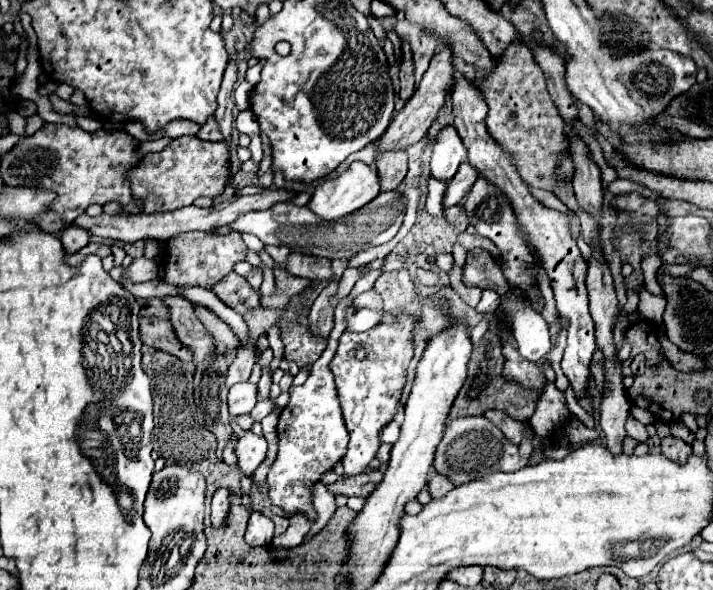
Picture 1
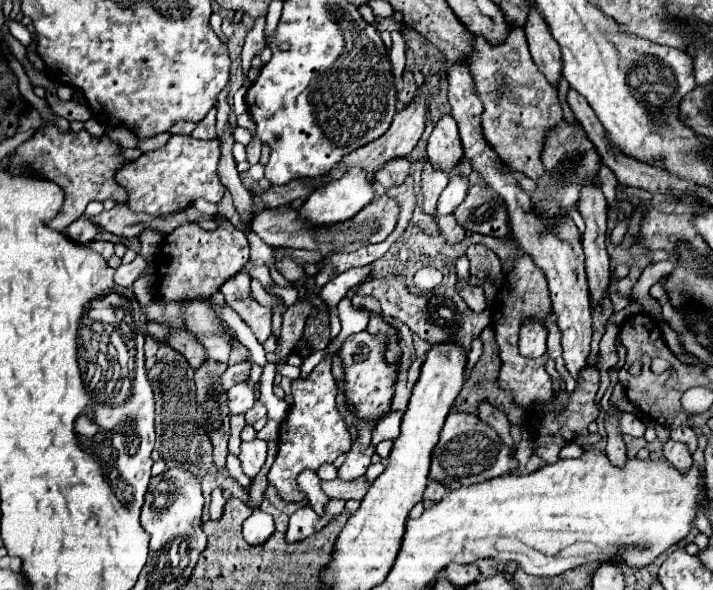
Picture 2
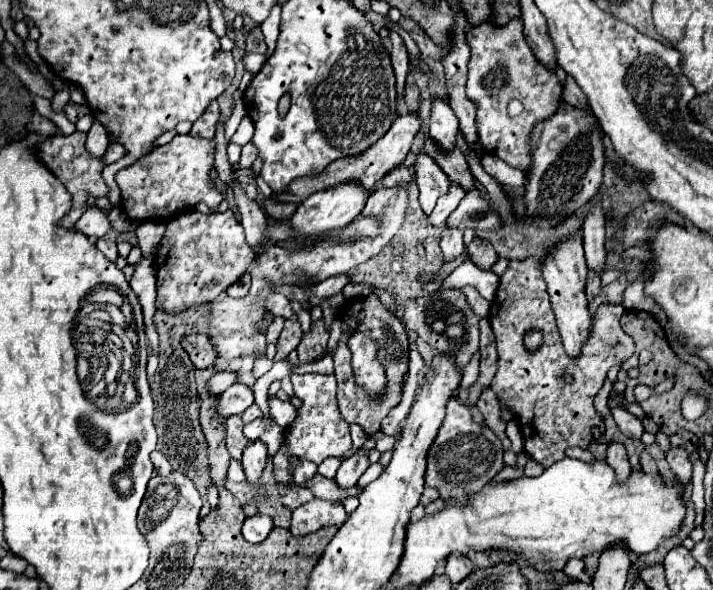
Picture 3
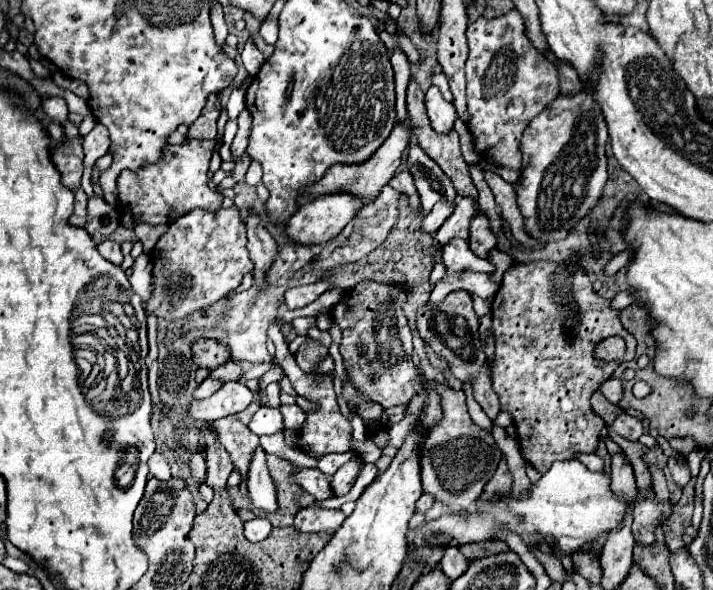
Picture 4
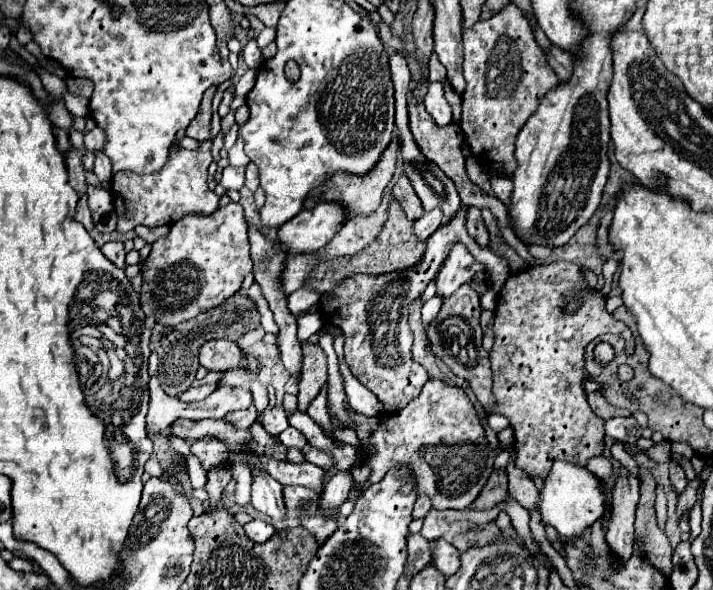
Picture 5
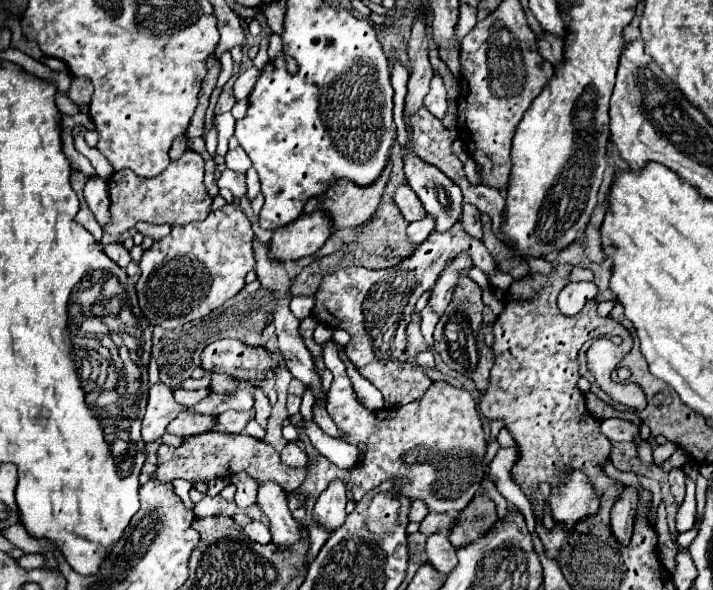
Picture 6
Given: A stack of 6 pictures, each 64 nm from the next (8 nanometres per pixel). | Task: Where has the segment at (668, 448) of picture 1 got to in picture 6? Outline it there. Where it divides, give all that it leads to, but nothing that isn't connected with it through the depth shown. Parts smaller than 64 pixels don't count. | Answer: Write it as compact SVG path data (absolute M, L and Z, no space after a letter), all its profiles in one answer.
M672 468L670 470L670 486L672 486L672 494L678 506L682 506L684 502L684 492L686 492L686 484L684 484L684 472L680 468Z

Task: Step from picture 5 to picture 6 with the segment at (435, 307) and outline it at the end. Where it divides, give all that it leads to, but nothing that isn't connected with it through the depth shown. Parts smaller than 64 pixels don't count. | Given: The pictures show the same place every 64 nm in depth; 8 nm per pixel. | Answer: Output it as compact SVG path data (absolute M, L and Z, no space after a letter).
M426 306L426 308L422 310L422 334L424 334L424 338L426 338L428 344L432 344L432 332L434 332L434 326L436 326L436 324L438 324L436 314Z

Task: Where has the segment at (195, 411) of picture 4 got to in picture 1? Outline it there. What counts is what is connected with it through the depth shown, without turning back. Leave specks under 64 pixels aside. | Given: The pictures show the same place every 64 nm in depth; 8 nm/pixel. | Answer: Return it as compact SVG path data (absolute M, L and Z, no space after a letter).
M238 382L230 388L228 392L228 408L230 408L230 414L232 416L238 416L238 414L248 414L254 404L256 404L256 384L250 384L250 382Z

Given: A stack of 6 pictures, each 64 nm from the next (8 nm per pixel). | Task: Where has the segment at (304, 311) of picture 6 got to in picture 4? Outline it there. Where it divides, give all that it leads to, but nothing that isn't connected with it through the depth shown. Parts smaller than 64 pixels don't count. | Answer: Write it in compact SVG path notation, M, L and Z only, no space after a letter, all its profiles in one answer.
M318 281L316 283L290 288L284 295L285 303L290 310L303 308L315 301L324 292L332 289L332 287L332 284L328 282Z

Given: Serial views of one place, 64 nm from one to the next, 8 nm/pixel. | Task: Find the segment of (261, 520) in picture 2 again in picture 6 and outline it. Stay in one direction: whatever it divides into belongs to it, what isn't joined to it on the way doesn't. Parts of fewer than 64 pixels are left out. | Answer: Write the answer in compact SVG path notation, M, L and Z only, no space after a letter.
M250 522L250 524L246 524L244 532L248 534L250 540L254 540L258 544L268 544L270 542L270 530L262 522Z

